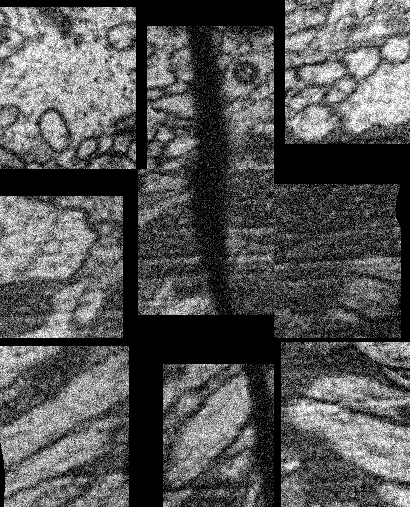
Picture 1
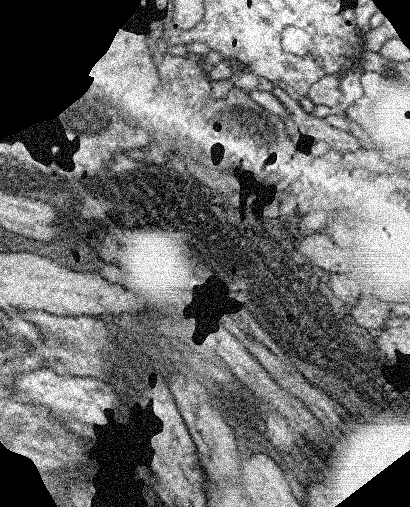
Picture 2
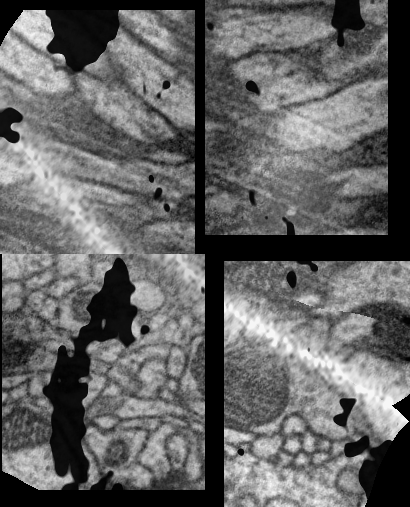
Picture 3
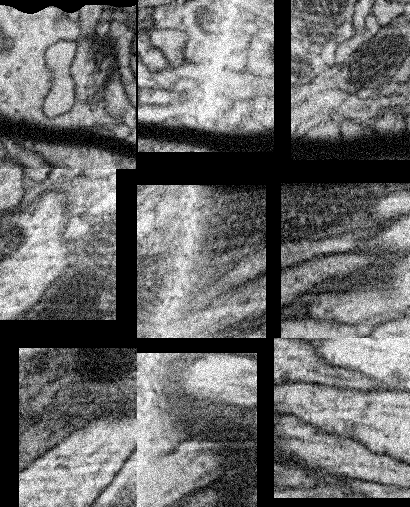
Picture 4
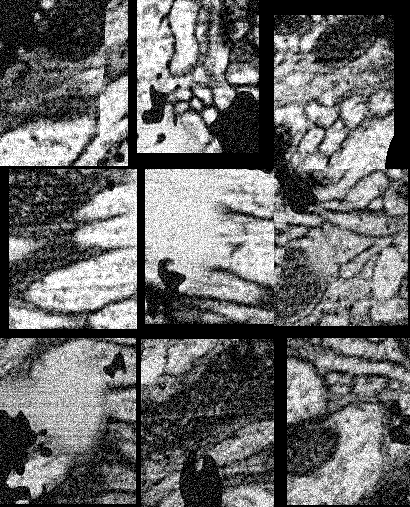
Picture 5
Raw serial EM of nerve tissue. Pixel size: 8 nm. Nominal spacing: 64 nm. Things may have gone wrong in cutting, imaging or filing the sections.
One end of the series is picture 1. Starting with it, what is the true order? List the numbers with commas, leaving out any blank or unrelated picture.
1, 2, 3, 4, 5

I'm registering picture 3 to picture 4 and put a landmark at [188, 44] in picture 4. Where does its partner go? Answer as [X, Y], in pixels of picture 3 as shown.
[141, 449]

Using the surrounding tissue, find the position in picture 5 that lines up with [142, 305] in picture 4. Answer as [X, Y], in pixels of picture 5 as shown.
[153, 439]

